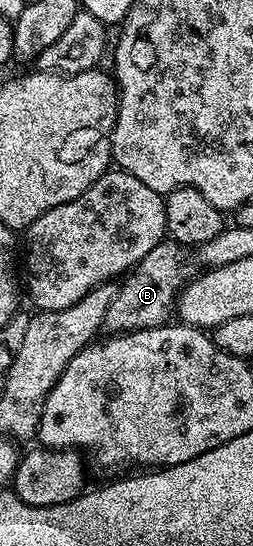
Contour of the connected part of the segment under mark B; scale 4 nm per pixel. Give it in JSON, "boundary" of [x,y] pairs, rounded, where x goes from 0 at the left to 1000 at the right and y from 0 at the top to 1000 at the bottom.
{"boundary":[[[680,440],[609,441],[597,462],[542,478],[474,511],[447,548],[423,557],[407,592],[435,614],[502,612],[518,604],[565,604],[597,597],[644,597],[672,588],[692,568],[692,548],[751,507],[735,452]]]}

